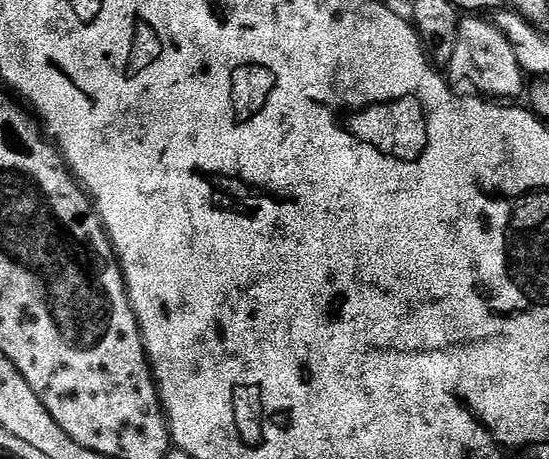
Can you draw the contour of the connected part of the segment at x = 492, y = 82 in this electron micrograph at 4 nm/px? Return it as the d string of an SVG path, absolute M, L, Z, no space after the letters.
M465 16L460 19L458 24L458 40L455 45L454 55L451 56L448 65L450 67L458 66L465 73L465 78L470 82L472 89L478 95L484 96L489 100L517 100L517 98L526 93L527 75L521 69L519 64L519 56L515 54L515 48L511 44L511 40L507 40L507 36L503 36L503 32L499 32L496 21L490 20L485 16Z

